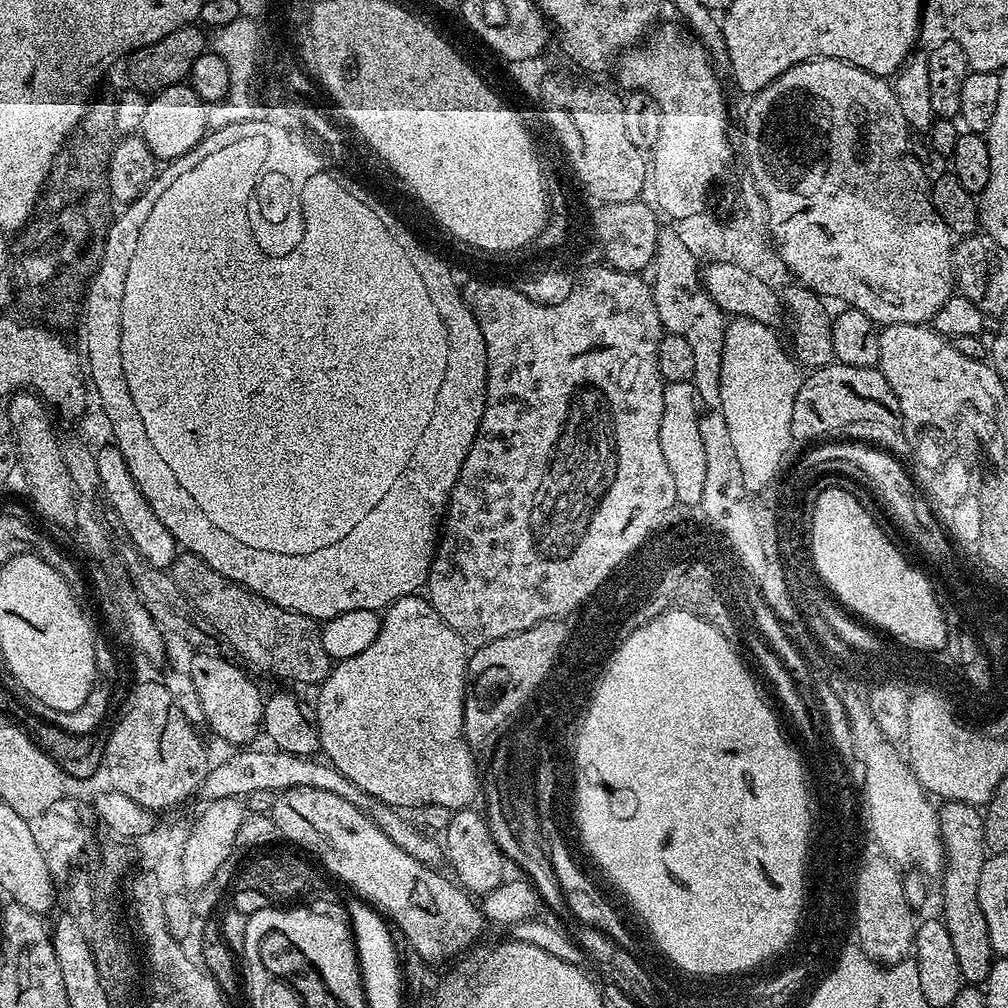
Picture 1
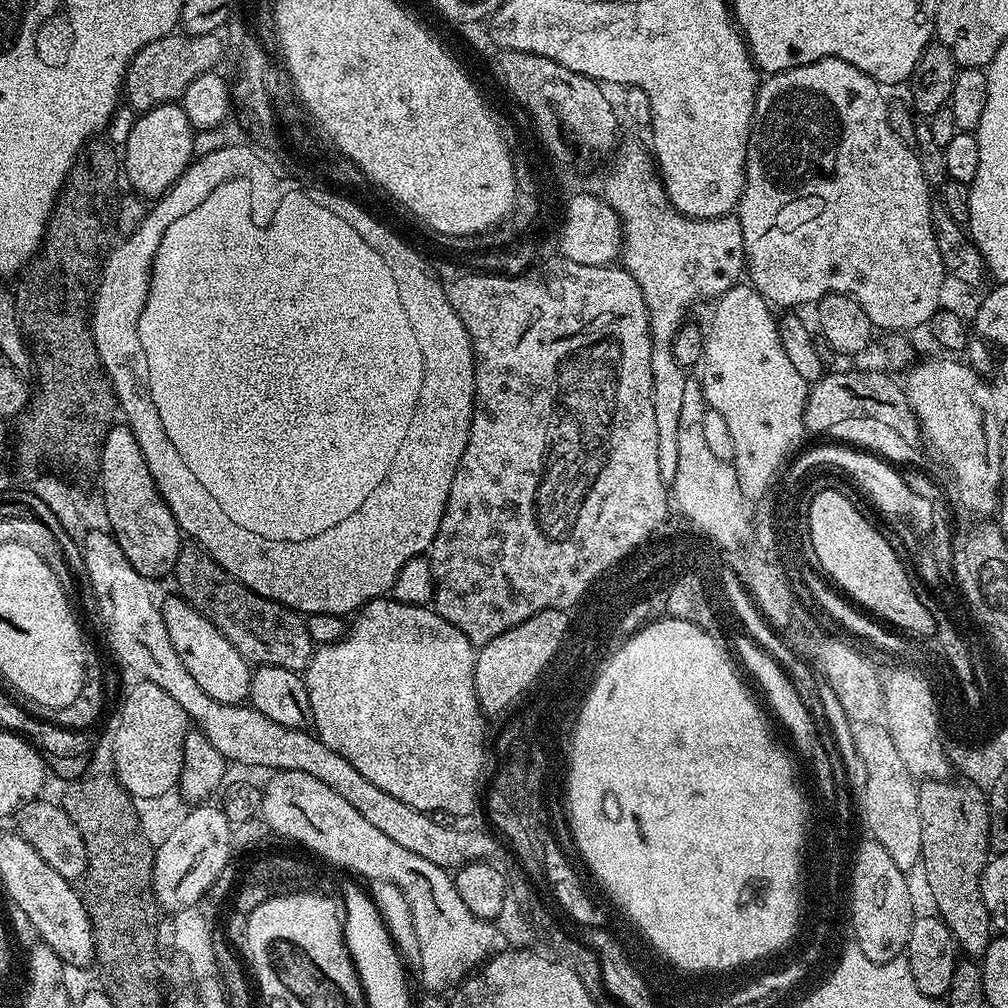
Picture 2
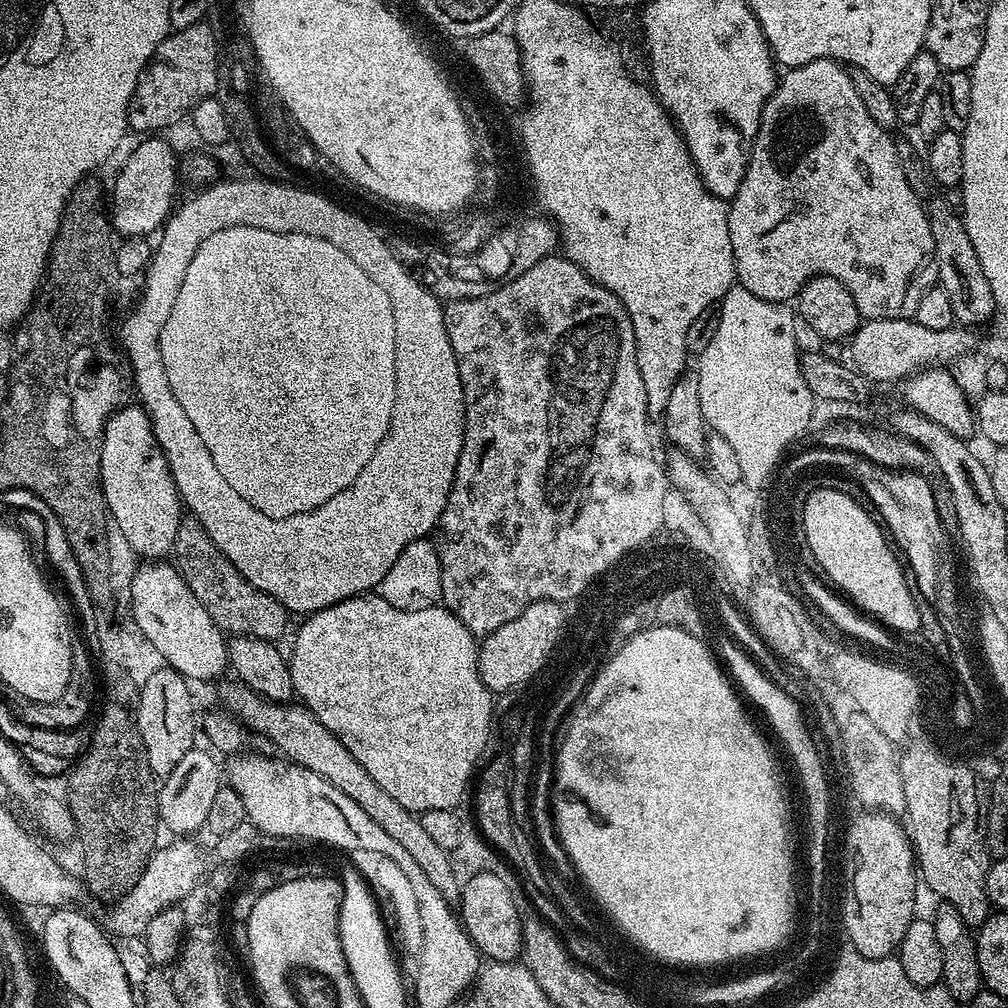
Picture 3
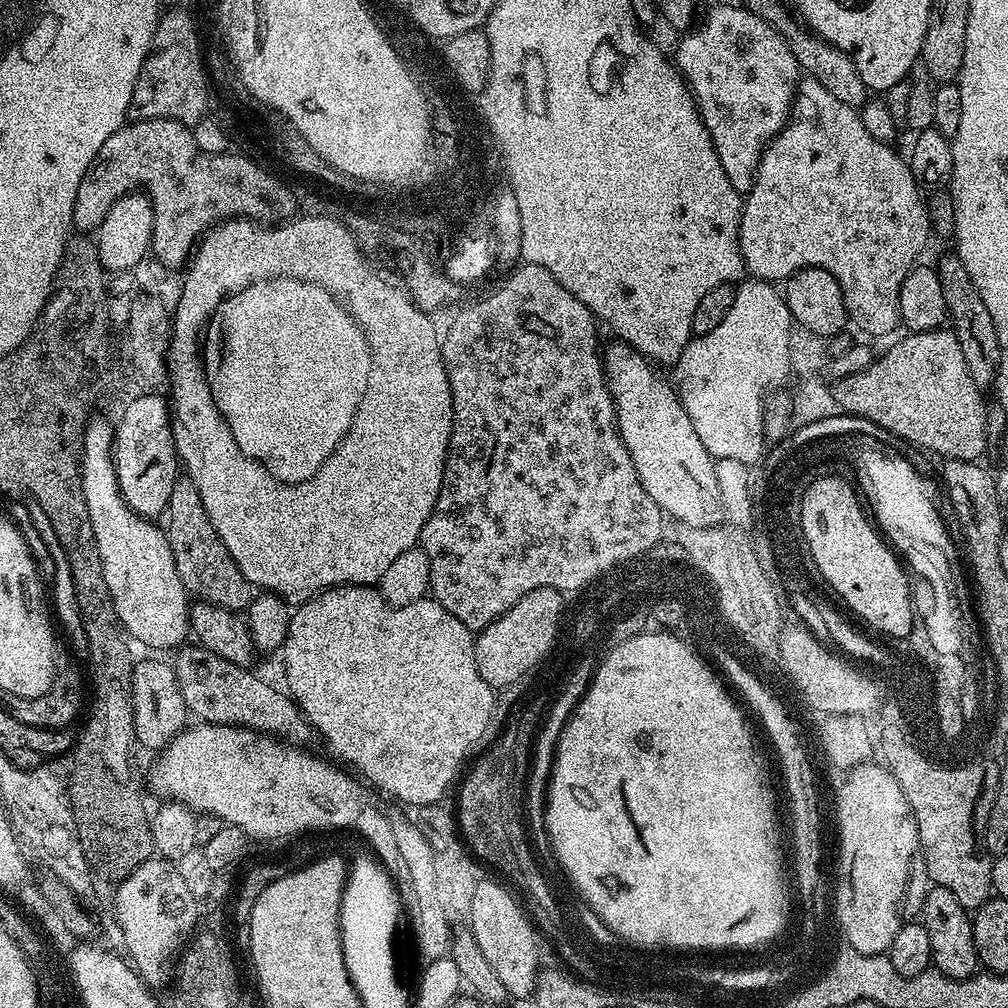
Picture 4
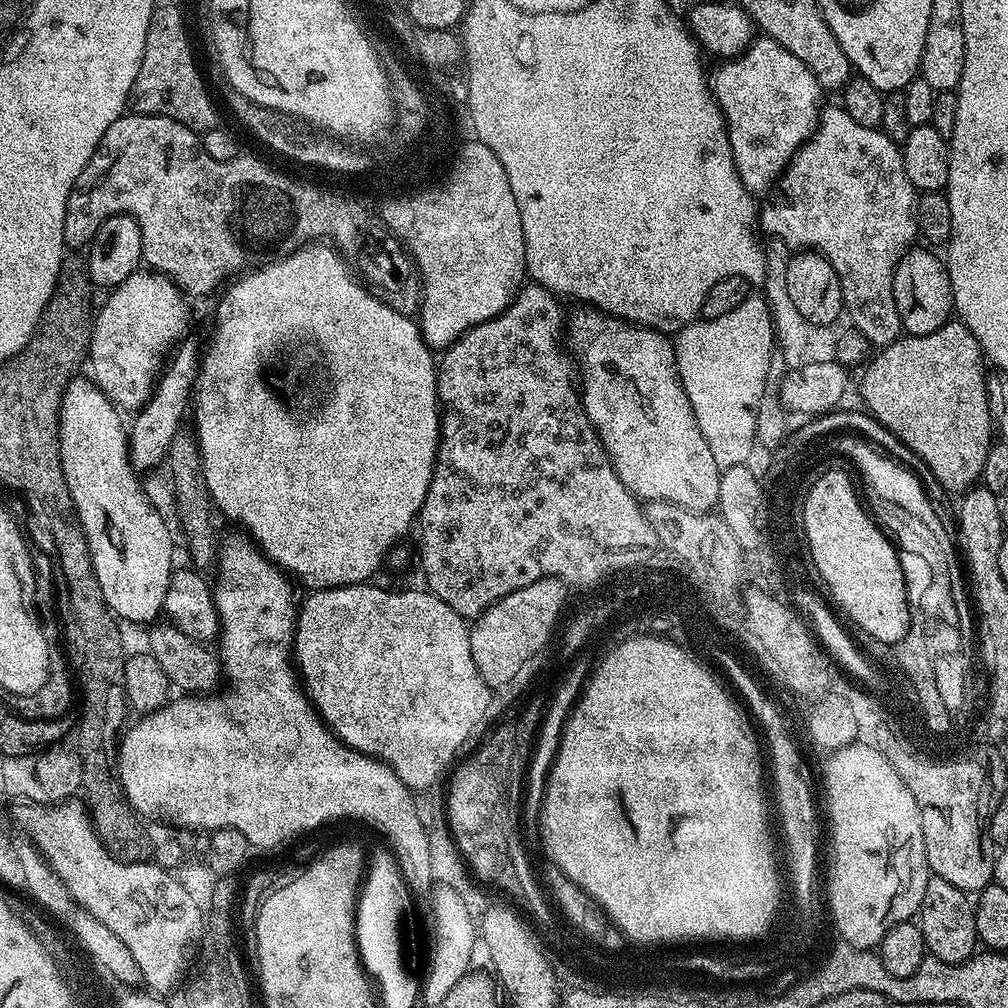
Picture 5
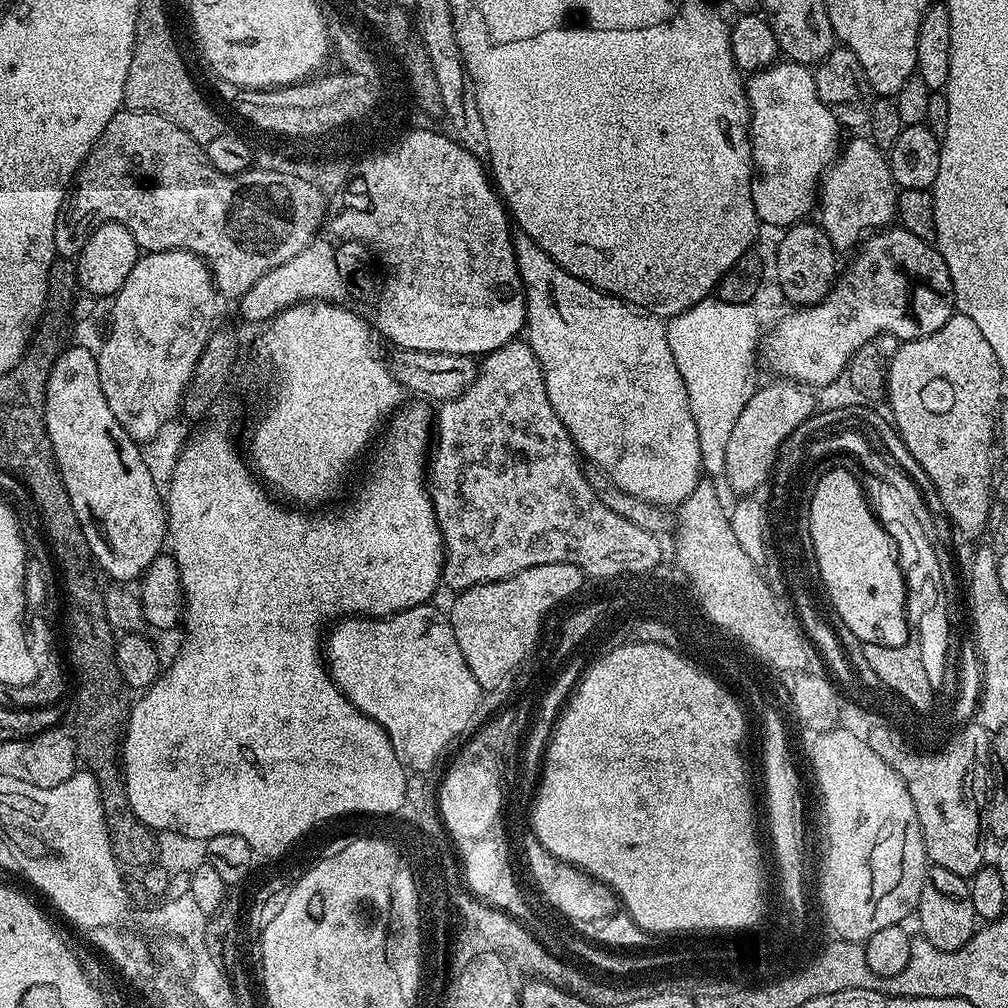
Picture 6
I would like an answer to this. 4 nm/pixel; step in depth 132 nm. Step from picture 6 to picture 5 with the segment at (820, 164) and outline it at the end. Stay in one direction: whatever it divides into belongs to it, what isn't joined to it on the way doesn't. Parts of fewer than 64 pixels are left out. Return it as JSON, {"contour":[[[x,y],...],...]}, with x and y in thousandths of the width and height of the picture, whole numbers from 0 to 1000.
{"contour":[[[751,38],[746,41],[742,51],[737,56],[723,59],[705,76],[706,92],[710,94],[719,119],[722,120],[722,136],[724,149],[728,153],[728,165],[740,185],[747,192],[767,189],[768,184],[777,175],[782,162],[789,157],[790,152],[809,131],[813,121],[815,88],[808,73],[793,58],[788,58],[784,50],[780,50],[772,42],[761,38]]]}

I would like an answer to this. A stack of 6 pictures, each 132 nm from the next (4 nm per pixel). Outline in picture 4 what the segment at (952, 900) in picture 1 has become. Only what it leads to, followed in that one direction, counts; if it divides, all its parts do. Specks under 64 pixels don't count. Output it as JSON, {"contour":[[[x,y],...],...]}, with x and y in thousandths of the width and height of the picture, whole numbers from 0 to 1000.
{"contour":[[[895,750],[885,766],[903,796],[907,815],[911,819],[913,846],[917,848],[917,864],[930,881],[942,883],[950,895],[961,903],[975,901],[985,888],[982,863],[985,850],[968,836],[961,825],[961,807],[969,779],[974,777],[972,766],[929,766],[921,758],[913,758],[909,750]]]}

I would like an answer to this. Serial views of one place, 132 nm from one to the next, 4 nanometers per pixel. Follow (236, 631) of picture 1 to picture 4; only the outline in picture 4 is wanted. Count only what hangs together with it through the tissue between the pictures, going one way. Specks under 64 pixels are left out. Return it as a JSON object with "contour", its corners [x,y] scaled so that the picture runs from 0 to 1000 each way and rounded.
{"contour":[[[186,470],[180,471],[173,478],[173,490],[169,490],[165,509],[166,516],[167,541],[173,562],[177,565],[177,573],[181,573],[181,581],[187,586],[188,592],[203,599],[227,603],[233,608],[245,604],[252,594],[252,584],[240,565],[236,565],[232,554],[228,554],[228,546],[224,546],[220,534],[216,534],[204,510],[204,502],[200,502],[200,490],[196,490],[196,482],[192,482]]]}

